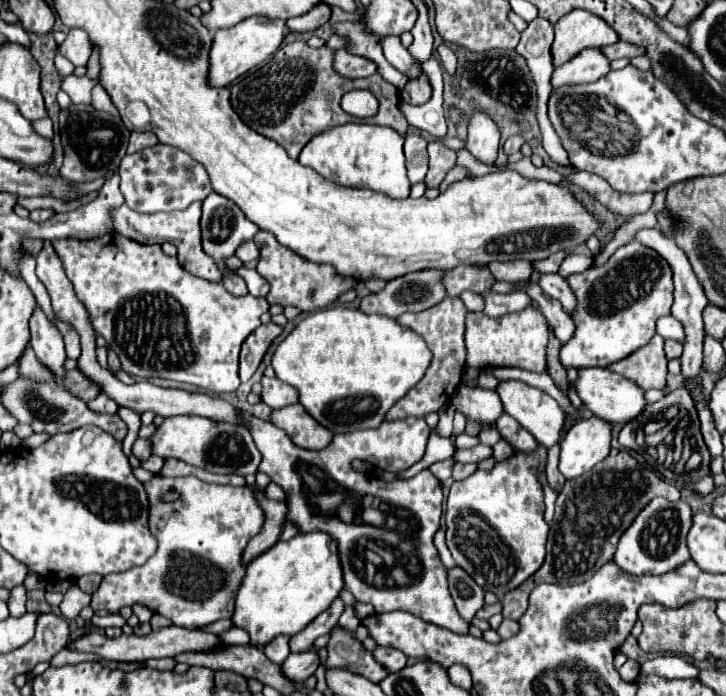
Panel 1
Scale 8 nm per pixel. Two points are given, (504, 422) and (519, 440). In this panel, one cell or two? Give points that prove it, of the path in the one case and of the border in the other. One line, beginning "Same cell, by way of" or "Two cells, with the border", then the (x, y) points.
Same cell, by way of (512, 428), (517, 443)

